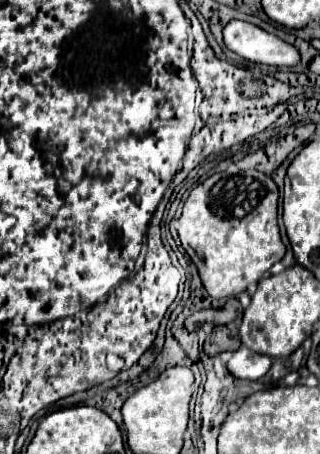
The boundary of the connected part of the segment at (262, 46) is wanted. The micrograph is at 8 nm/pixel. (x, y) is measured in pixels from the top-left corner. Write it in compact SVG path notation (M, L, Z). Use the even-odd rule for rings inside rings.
M229 21L223 29L223 39L227 49L253 63L273 67L291 67L299 63L299 51L291 43L285 43L277 35L271 35L247 21Z

